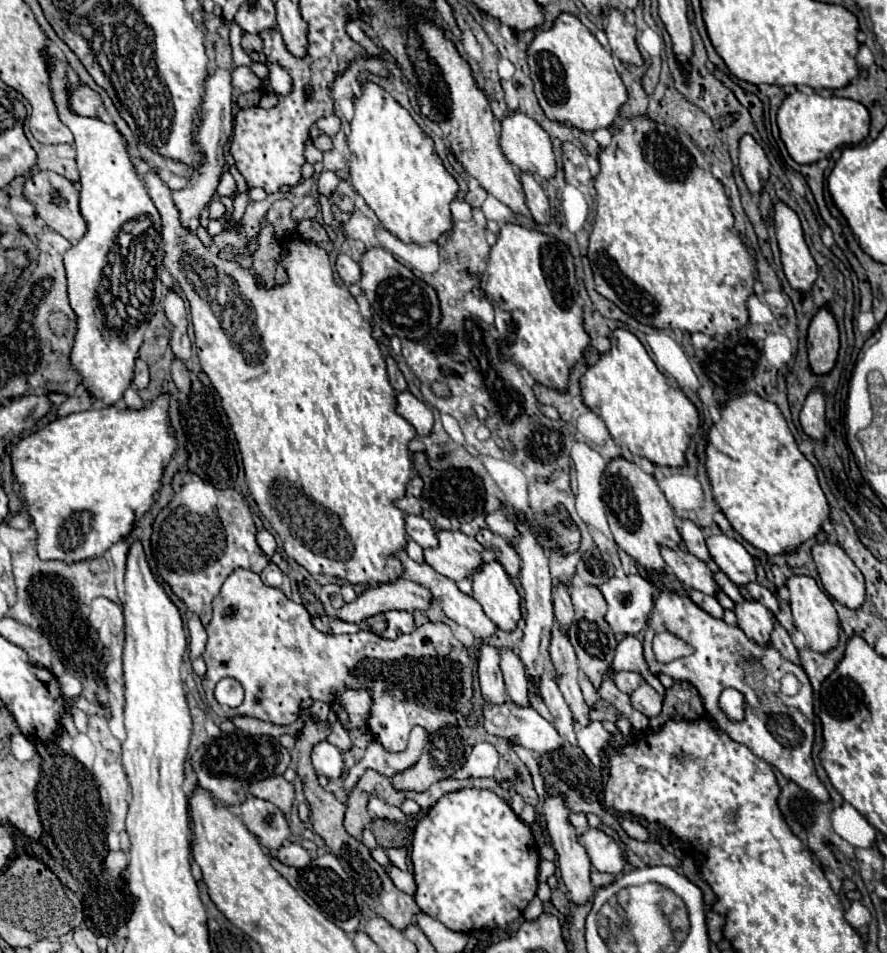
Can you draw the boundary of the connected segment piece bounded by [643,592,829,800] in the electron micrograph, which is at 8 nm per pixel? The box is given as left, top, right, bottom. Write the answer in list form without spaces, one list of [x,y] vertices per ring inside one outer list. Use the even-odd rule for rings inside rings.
[[[661,592],[655,600],[647,634],[657,632],[675,634],[685,644],[693,646],[693,654],[687,658],[677,658],[667,664],[661,664],[657,662],[651,650],[653,636],[645,636],[645,660],[653,674],[665,672],[673,680],[693,684],[703,696],[703,706],[707,714],[717,722],[721,730],[729,732],[733,740],[745,744],[753,754],[761,756],[767,764],[775,766],[787,780],[793,780],[803,790],[811,792],[817,800],[829,800],[829,794],[825,786],[819,782],[813,768],[813,690],[799,664],[793,664],[791,660],[783,658],[771,644],[759,646],[755,640],[747,638],[739,626],[729,626],[725,620],[701,610],[687,596],[679,596],[675,592]],[[789,672],[795,674],[801,682],[801,688],[795,696],[783,696],[779,690],[781,678]],[[727,688],[733,688],[745,696],[745,718],[739,722],[729,720],[719,706],[719,696]]]

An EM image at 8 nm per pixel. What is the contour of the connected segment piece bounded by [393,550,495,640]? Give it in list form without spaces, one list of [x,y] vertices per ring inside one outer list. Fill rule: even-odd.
[[[397,550],[397,552],[393,554],[393,558],[397,558],[397,560],[403,564],[403,576],[405,576],[405,578],[409,578],[409,580],[421,584],[423,588],[427,588],[427,590],[431,592],[431,598],[441,606],[441,610],[443,610],[443,614],[445,614],[447,618],[451,618],[453,622],[457,622],[457,624],[461,624],[461,626],[467,626],[467,628],[473,632],[473,636],[479,638],[479,640],[485,640],[485,638],[489,638],[489,636],[495,632],[495,624],[485,616],[481,604],[479,604],[475,598],[463,594],[453,580],[449,580],[449,578],[437,574],[437,572],[435,572],[431,566],[427,566],[427,564],[419,564],[419,562],[411,560],[405,550]]]

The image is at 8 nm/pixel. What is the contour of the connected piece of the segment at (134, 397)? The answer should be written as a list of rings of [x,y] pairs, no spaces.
[[[129,388],[129,390],[125,392],[123,400],[125,400],[127,408],[131,408],[131,410],[141,410],[141,408],[143,408],[143,400],[139,398],[139,394],[137,394],[135,388]]]

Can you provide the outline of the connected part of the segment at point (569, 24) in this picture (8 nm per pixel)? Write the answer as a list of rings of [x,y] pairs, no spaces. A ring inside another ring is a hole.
[[[561,12],[549,30],[539,32],[529,42],[527,64],[537,100],[543,112],[555,122],[571,124],[585,132],[609,128],[627,100],[627,90],[615,70],[611,52],[573,14]]]

